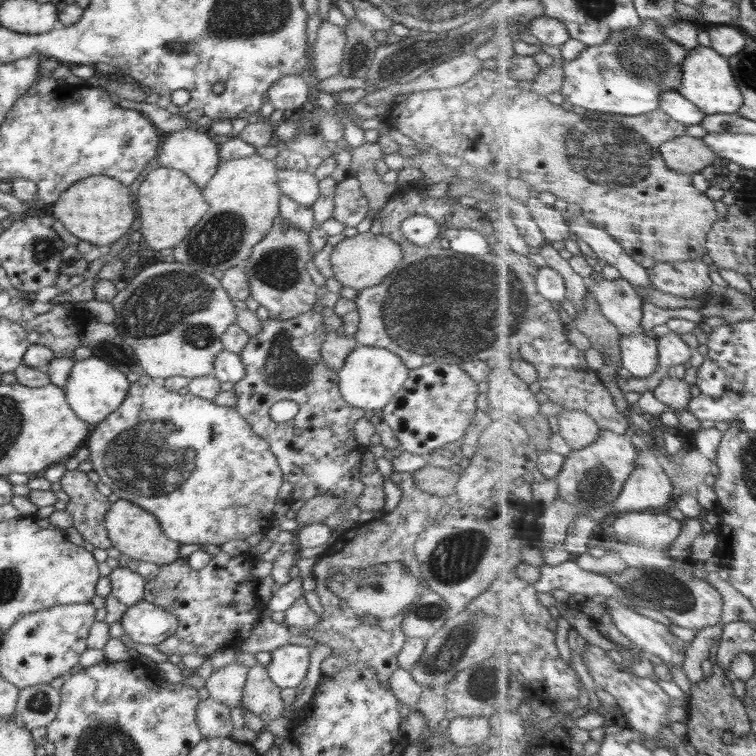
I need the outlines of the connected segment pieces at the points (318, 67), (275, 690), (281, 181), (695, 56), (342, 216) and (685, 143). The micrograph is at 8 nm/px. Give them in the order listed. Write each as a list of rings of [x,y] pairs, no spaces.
[[[322,21],[313,45],[313,68],[318,82],[340,74],[345,44],[345,28]]]
[[[257,663],[249,668],[244,681],[242,706],[269,722],[282,717],[287,705],[280,696],[281,688],[269,677],[267,666]]]
[[[277,167],[278,186],[283,195],[300,205],[312,205],[319,197],[319,182],[311,170],[293,171]]]
[[[698,46],[691,49],[683,64],[684,84],[680,93],[696,103],[708,115],[738,113],[746,98],[736,82],[736,74],[729,57],[722,56],[711,46]]]
[[[351,175],[336,183],[333,205],[333,220],[346,227],[356,228],[369,214],[368,199],[358,179]]]
[[[687,134],[664,143],[663,153],[673,169],[691,175],[712,166],[719,156],[703,138]]]

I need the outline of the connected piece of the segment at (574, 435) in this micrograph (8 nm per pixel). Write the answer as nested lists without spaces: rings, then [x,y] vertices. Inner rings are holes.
[[[563,410],[559,415],[561,435],[573,451],[582,451],[595,444],[603,432],[600,423],[583,410]]]

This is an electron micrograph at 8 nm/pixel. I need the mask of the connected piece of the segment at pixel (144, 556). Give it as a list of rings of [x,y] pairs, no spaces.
[[[119,499],[109,506],[105,514],[104,526],[112,546],[124,556],[158,565],[172,564],[178,558],[178,547],[181,543],[170,540],[162,532],[158,519],[153,514],[128,500]]]

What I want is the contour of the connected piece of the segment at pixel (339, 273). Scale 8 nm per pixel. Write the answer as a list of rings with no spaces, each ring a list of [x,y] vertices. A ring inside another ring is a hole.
[[[356,234],[346,237],[344,240],[333,246],[331,252],[331,265],[333,277],[344,286],[362,290],[379,285],[383,278],[386,278],[402,260],[403,254],[400,245],[391,238],[381,234]]]

